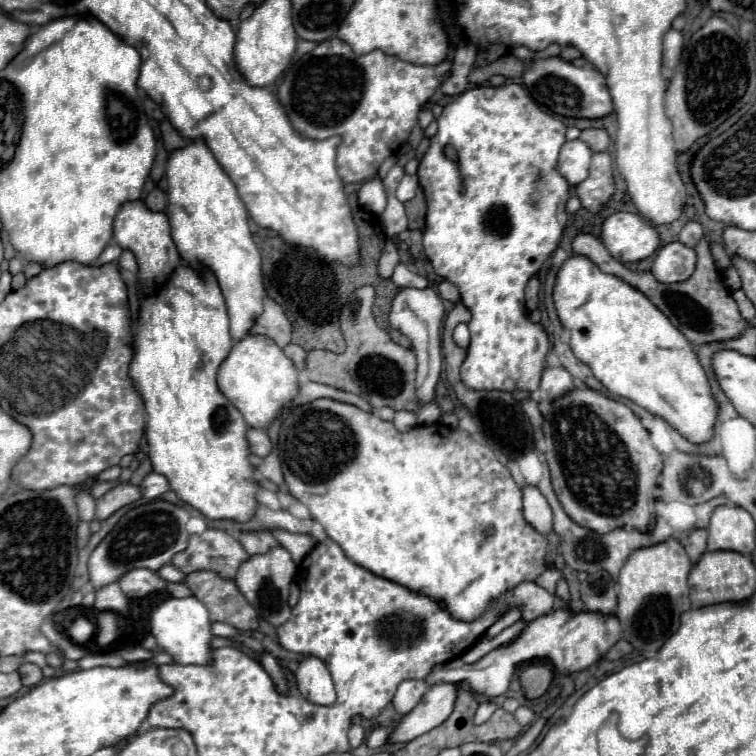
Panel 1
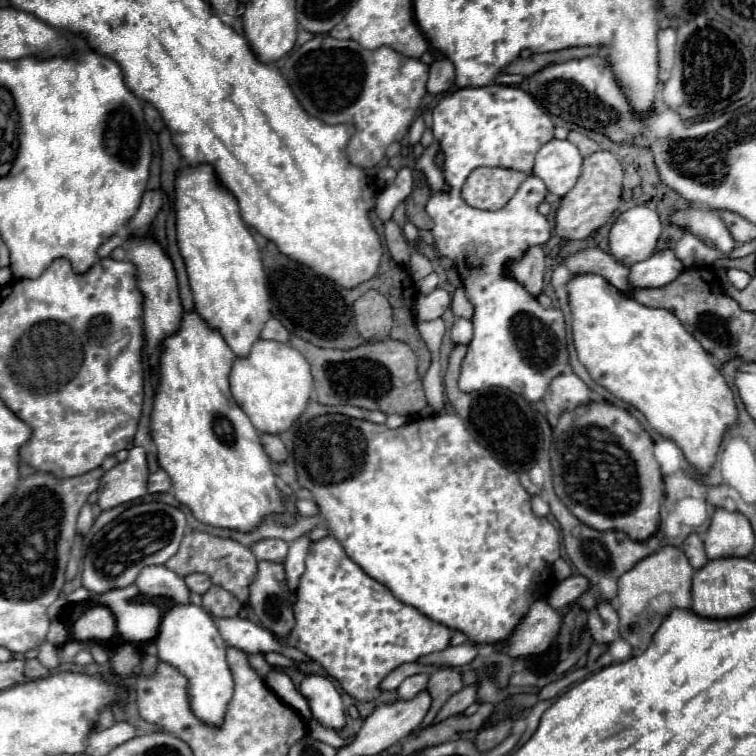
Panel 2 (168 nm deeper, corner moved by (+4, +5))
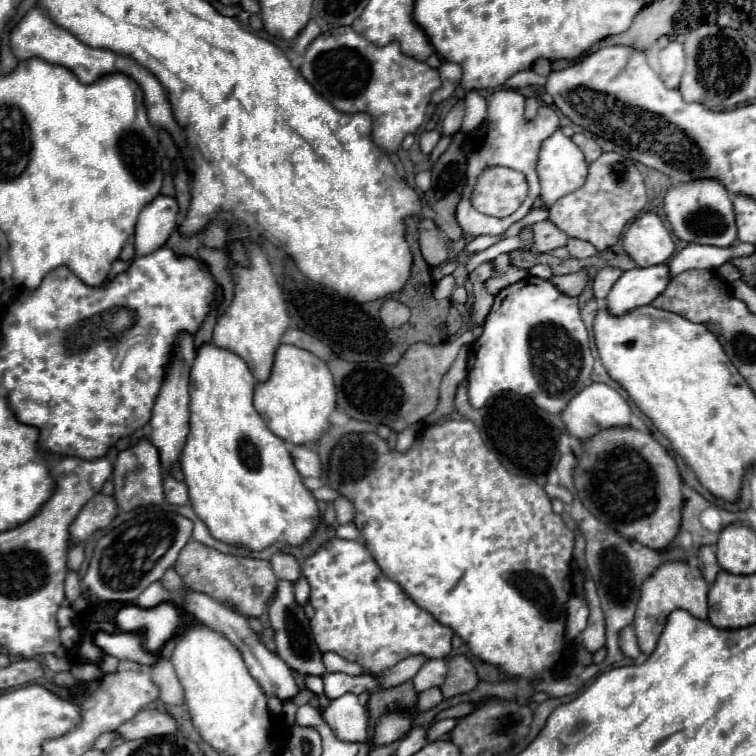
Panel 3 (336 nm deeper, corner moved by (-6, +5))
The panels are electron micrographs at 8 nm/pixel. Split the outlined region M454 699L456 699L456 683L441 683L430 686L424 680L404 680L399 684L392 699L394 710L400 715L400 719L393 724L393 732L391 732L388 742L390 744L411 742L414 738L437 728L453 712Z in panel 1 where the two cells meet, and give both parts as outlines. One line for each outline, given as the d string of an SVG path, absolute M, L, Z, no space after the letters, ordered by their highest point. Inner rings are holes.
M409 679L401 682L392 699L396 713L398 715L408 714L417 706L421 697L426 694L430 687L424 680Z
M441 683L432 685L426 694L421 697L421 701L408 714L400 715L397 723L394 723L388 742L399 744L411 742L414 738L426 734L429 730L440 726L453 712L454 699L456 699L456 683Z

